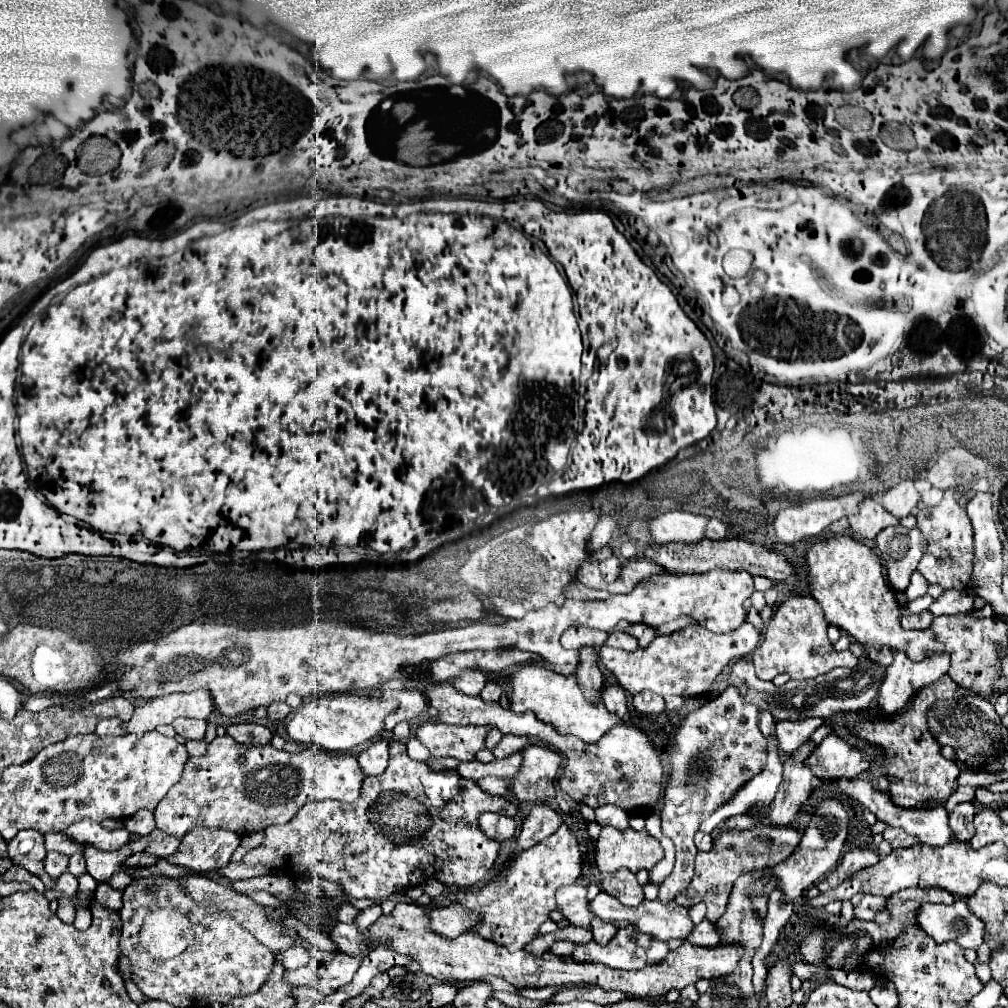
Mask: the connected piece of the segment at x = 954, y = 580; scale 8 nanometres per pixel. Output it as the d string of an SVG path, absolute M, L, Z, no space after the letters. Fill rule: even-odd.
M945 490L943 500L937 506L921 508L917 514L917 528L927 538L927 552L919 562L919 572L929 584L937 584L945 590L965 590L973 578L973 526L965 508L957 502L955 490Z

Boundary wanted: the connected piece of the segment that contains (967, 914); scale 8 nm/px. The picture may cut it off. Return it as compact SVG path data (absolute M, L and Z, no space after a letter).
M963 898L949 906L921 906L917 922L939 944L953 940L961 948L977 948L983 942L983 922L969 910Z

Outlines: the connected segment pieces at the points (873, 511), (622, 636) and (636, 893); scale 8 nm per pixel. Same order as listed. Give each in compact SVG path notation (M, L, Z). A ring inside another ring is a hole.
M867 498L861 506L859 506L859 514L849 518L851 522L851 530L855 532L857 538L865 538L871 540L875 538L883 528L887 526L897 526L901 522L901 518L893 516L889 510L883 508L883 504L877 498Z
M613 632L605 644L613 646L613 648L623 648L623 650L637 650L637 646L639 646L637 638L627 632Z
M619 868L613 874L607 874L601 882L603 890L611 896L615 896L619 902L625 906L639 906L643 902L643 890L641 884L637 882L635 874L631 870Z

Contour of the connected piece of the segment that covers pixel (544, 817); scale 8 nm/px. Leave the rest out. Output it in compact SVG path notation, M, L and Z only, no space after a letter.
M537 804L527 814L521 824L521 834L517 838L517 850L529 848L545 838L549 838L563 822L563 814L549 804Z

